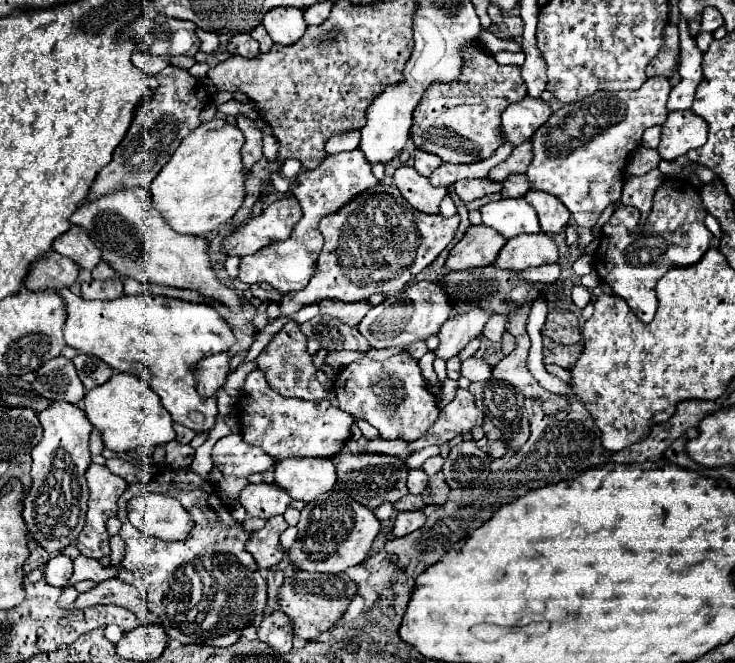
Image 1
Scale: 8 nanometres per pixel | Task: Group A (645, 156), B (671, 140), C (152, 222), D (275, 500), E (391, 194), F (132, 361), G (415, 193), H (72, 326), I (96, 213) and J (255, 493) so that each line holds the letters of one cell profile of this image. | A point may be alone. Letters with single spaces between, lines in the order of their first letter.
A
B
C I
D J
E
F H
G

